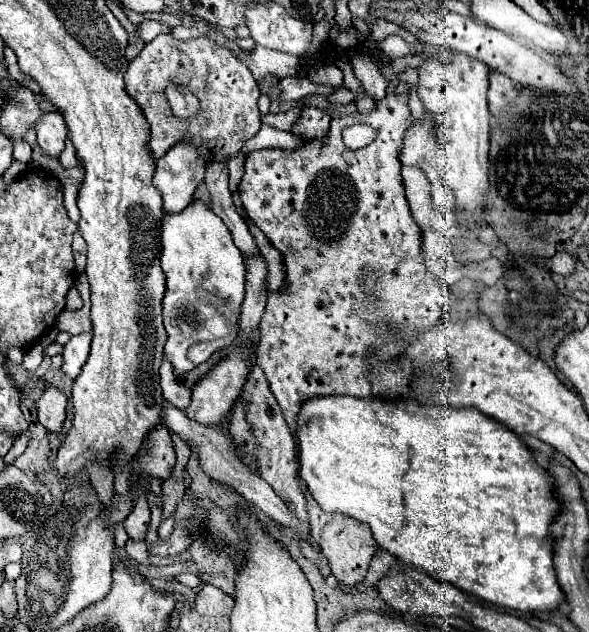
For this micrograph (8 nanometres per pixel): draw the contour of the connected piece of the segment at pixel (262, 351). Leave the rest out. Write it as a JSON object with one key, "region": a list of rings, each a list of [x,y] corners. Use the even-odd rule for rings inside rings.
{"region":[[[389,90],[387,96],[375,104],[377,108],[371,114],[355,112],[353,116],[333,118],[331,130],[325,138],[309,140],[295,152],[275,148],[257,150],[251,152],[245,160],[245,174],[239,184],[243,210],[269,238],[269,242],[283,254],[287,272],[287,288],[269,292],[267,308],[259,326],[261,340],[255,356],[257,364],[261,364],[265,370],[271,392],[275,394],[293,434],[297,428],[299,404],[311,396],[371,396],[373,370],[367,356],[375,354],[375,358],[383,362],[399,356],[405,348],[403,340],[395,340],[389,334],[385,336],[385,332],[375,326],[377,322],[393,320],[401,326],[407,326],[407,334],[415,334],[421,328],[437,324],[443,314],[445,284],[435,280],[425,270],[421,230],[413,222],[401,182],[399,150],[403,144],[403,134],[411,122],[407,98],[409,92],[397,96]],[[349,124],[367,124],[377,132],[377,138],[361,150],[349,150],[341,140],[341,132]],[[361,268],[381,270],[377,280],[377,306],[369,306],[357,284],[357,274]]]}

